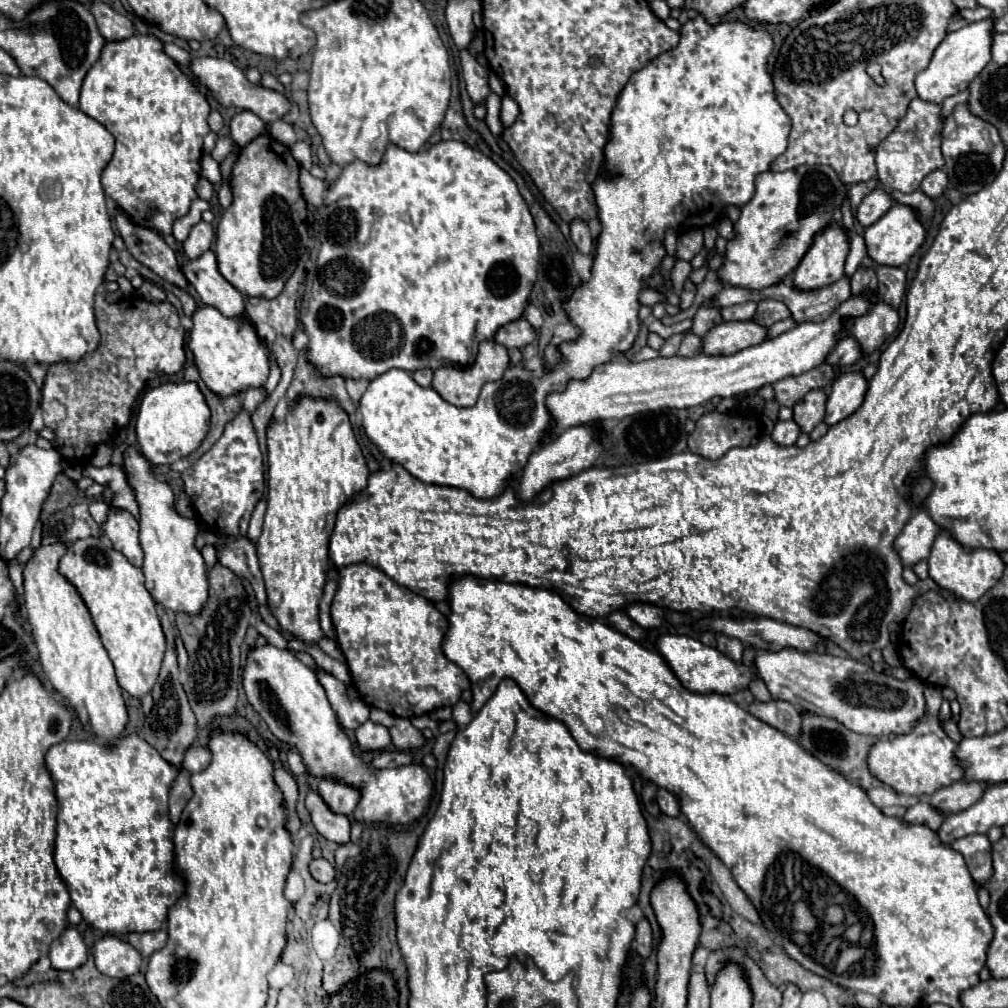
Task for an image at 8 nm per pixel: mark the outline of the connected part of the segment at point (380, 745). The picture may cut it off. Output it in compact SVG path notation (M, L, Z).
M367 721L359 729L355 729L355 743L359 751L383 751L391 745L391 737L387 727Z

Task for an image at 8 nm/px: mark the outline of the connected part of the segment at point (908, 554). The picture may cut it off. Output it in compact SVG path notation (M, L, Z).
M923 507L917 509L895 539L895 551L901 555L903 565L915 565L917 561L927 559L939 531L941 529L931 515Z

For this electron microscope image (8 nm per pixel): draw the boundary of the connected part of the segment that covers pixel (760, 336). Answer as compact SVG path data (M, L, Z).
M725 321L713 327L703 339L705 355L731 355L745 347L765 341L767 327L749 321Z

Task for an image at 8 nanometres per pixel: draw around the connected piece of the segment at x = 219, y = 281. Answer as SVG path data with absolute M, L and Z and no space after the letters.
M205 251L201 257L187 261L181 271L205 305L219 309L227 317L245 315L243 295L219 273L213 251Z

